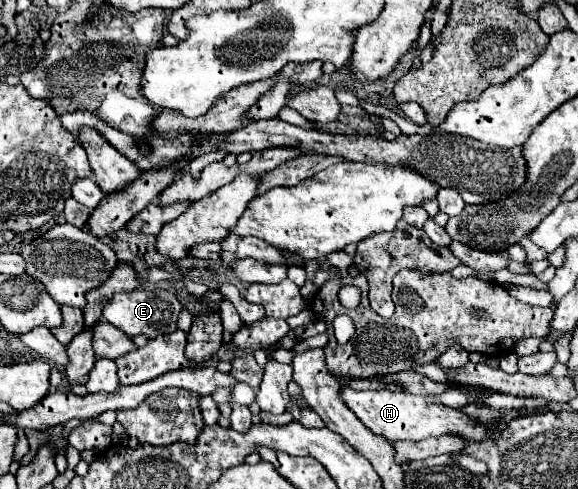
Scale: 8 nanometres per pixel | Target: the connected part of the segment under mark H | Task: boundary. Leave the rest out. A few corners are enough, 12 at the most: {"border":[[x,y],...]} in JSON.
{"border":[[355,391],[343,403],[389,441],[491,435],[465,413],[405,391]]}

